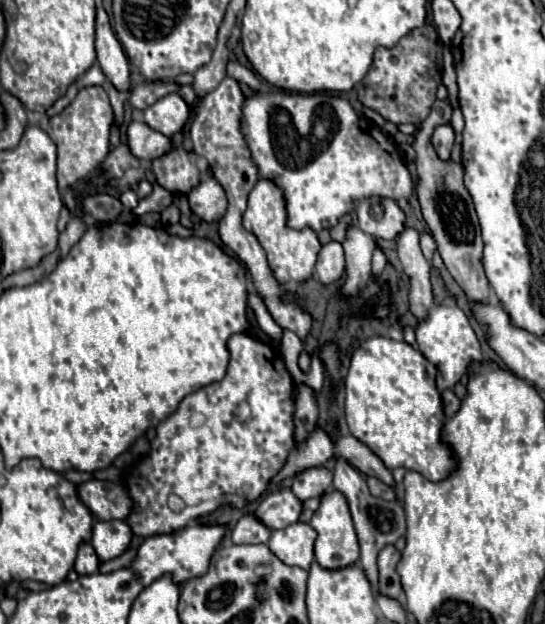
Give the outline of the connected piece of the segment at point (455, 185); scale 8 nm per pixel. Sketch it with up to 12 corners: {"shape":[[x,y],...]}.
{"shape":[[414,135],[416,195],[468,301],[492,301],[464,167]]}

